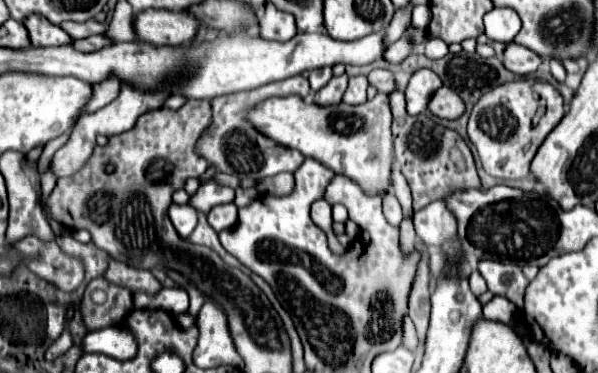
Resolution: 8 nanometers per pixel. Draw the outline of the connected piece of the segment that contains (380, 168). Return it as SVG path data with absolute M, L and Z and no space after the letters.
M385 93L361 105L317 105L305 103L297 95L269 97L253 105L245 119L265 137L301 151L305 157L321 161L335 173L347 175L367 193L385 193L391 185L393 139L391 139L391 111Z

